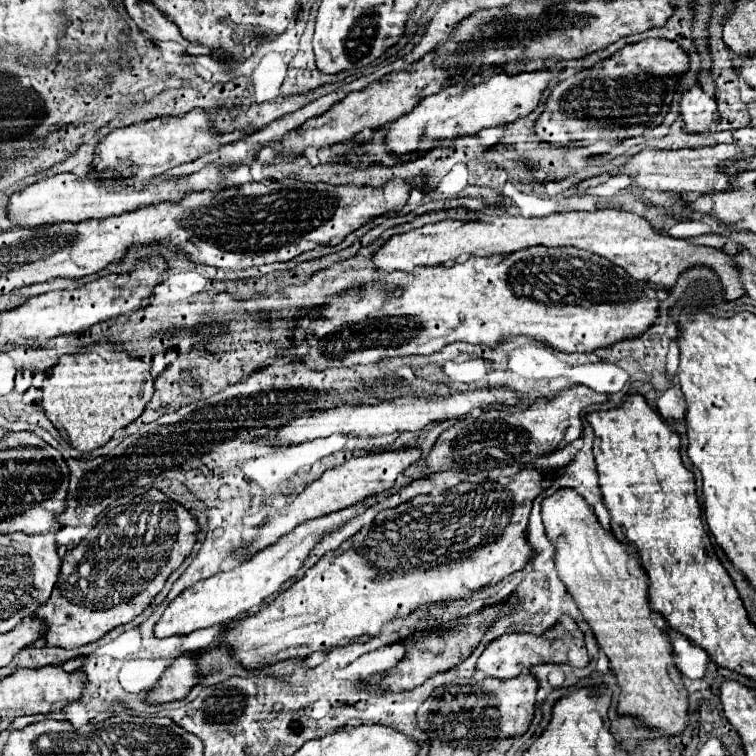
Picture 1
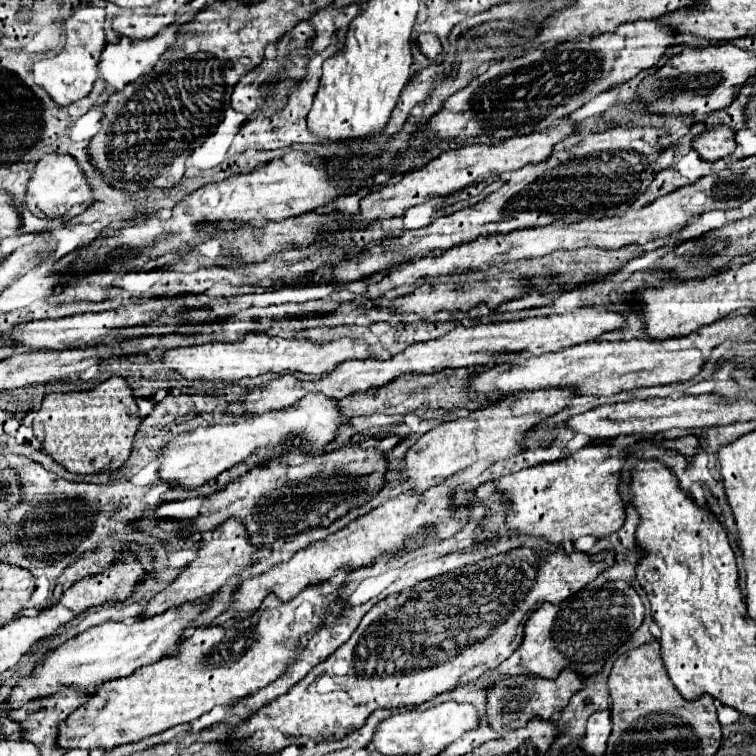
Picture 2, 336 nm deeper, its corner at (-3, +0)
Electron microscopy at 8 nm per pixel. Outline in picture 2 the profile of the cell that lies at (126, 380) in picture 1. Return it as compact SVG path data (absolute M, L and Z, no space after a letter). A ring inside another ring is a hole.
M111 376L99 382L93 390L73 390L73 392L53 392L43 398L41 408L33 420L33 432L41 440L43 450L51 454L61 466L65 466L73 474L93 474L93 472L113 472L117 470L131 452L131 442L141 424L141 416L137 412L137 398L123 376Z

